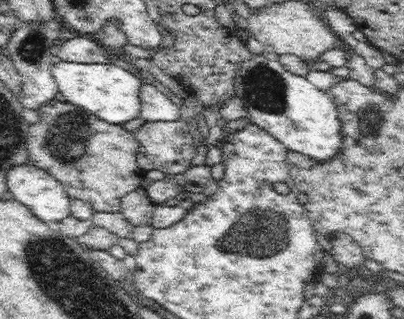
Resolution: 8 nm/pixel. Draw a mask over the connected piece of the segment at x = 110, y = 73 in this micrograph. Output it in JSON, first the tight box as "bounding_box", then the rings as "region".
{"bounding_box":[52,62,140,125],"region":[[[59,62],[52,66],[53,77],[67,102],[97,114],[101,120],[121,125],[140,116],[140,74],[128,66],[105,64],[79,64],[77,62]]]}

